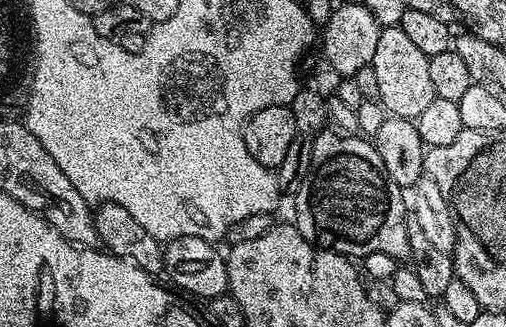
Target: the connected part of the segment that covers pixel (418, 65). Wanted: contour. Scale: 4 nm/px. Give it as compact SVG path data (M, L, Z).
M386 27L381 30L377 40L376 53L373 59L373 67L376 71L376 83L380 86L377 100L392 117L409 117L417 119L420 111L432 103L436 96L432 87L432 75L428 75L428 63L430 58L404 35L400 27Z

